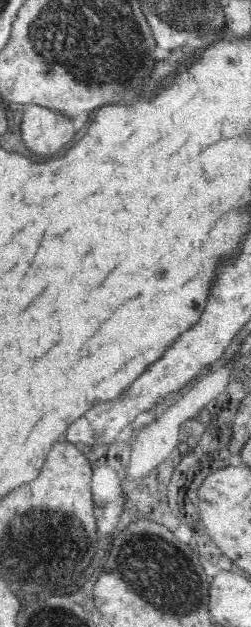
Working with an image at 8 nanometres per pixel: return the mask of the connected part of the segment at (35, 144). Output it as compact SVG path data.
M33 104L25 105L20 128L25 149L41 157L57 153L75 135L73 119Z

